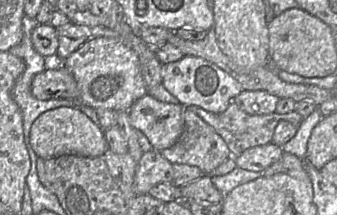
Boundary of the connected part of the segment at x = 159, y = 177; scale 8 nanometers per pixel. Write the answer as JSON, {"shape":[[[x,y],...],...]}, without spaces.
{"shape":[[[151,150],[143,152],[140,160],[138,161],[138,167],[134,177],[134,191],[137,195],[148,194],[149,190],[160,183],[172,183],[173,182],[173,164],[164,158],[160,151]]]}

